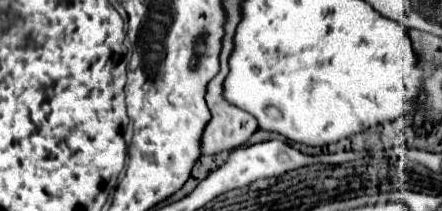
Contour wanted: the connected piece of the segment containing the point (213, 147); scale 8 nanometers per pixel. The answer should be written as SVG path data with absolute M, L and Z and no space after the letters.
M227 102L207 104L211 110L211 120L203 134L203 154L219 154L223 150L233 150L249 140L249 136L259 128L257 120Z

